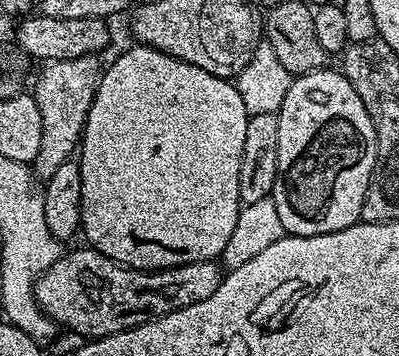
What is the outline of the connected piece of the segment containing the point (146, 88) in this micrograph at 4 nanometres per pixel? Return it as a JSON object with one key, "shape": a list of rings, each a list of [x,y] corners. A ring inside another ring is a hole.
{"shape":[[[134,46],[128,52],[123,52],[111,65],[106,65],[105,71],[100,75],[99,88],[95,92],[95,97],[91,103],[91,109],[87,115],[87,125],[83,127],[81,137],[81,151],[78,153],[79,169],[81,170],[81,232],[85,237],[86,243],[90,247],[96,248],[101,254],[105,254],[111,260],[123,265],[124,268],[140,268],[146,272],[156,272],[158,268],[176,268],[177,266],[185,266],[189,262],[205,262],[206,260],[218,261],[223,255],[229,237],[233,235],[233,226],[237,226],[237,214],[241,210],[241,201],[239,199],[239,171],[241,170],[241,150],[245,146],[245,126],[247,125],[248,114],[245,110],[245,102],[241,102],[241,94],[238,87],[230,79],[222,76],[214,76],[205,70],[201,70],[197,66],[193,66],[184,60],[173,58],[169,54],[165,54],[156,48],[148,48],[146,46]]]}

